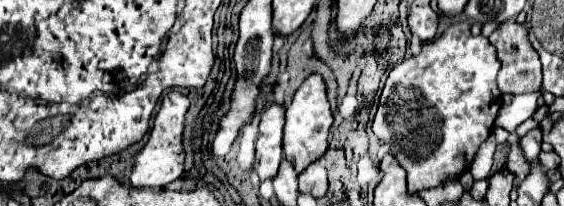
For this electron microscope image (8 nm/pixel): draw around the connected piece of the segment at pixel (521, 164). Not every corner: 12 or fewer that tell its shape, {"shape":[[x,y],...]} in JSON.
{"shape":[[517,133],[508,137],[508,171],[521,181],[530,164],[524,158]]}

